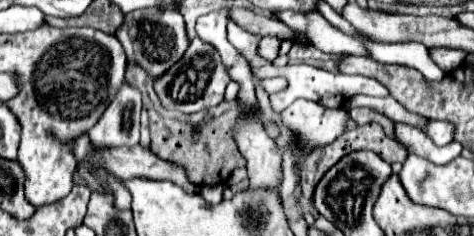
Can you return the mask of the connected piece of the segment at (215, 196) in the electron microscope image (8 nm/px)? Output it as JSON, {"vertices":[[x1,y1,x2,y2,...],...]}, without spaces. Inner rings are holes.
{"vertices":[[216,185,216,187,202,187,202,197,206,199,210,205,218,205,222,201,222,193,224,193,226,185]]}

